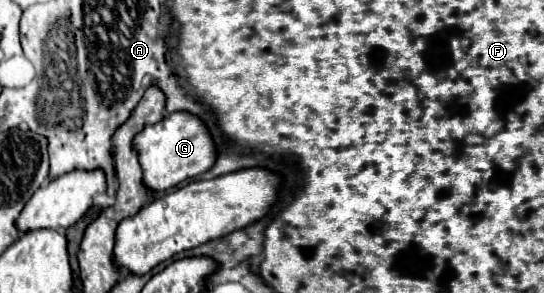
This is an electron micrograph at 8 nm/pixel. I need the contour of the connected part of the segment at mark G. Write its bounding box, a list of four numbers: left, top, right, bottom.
[133,111,217,191]

